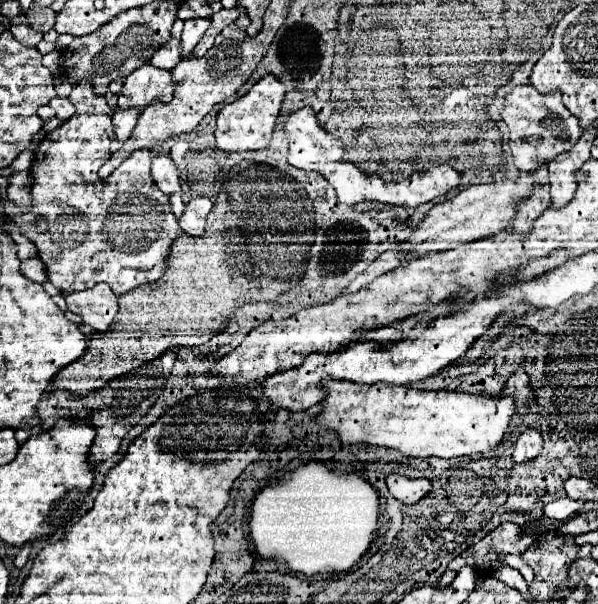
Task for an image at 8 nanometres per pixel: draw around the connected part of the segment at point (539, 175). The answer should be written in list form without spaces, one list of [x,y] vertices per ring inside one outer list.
[[[541,163],[537,169],[529,171],[529,175],[535,179],[535,185],[529,197],[517,201],[515,217],[511,221],[515,231],[529,231],[529,227],[533,227],[533,219],[537,219],[537,215],[541,215],[541,211],[545,211],[551,203],[547,189],[547,163]]]

